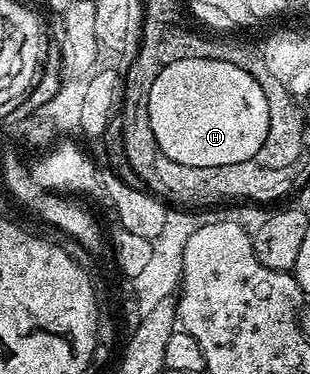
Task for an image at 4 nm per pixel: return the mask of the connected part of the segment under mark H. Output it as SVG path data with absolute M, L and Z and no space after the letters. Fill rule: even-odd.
M189 56L186 60L171 62L161 71L159 78L155 78L155 82L149 91L149 121L155 136L155 142L159 142L159 150L163 150L163 154L167 154L167 158L171 158L183 166L215 166L216 168L231 166L235 162L254 159L259 146L263 146L263 142L267 138L269 115L267 114L265 89L262 84L255 82L255 78L251 73L238 65L232 65L230 61L208 60L198 56Z

